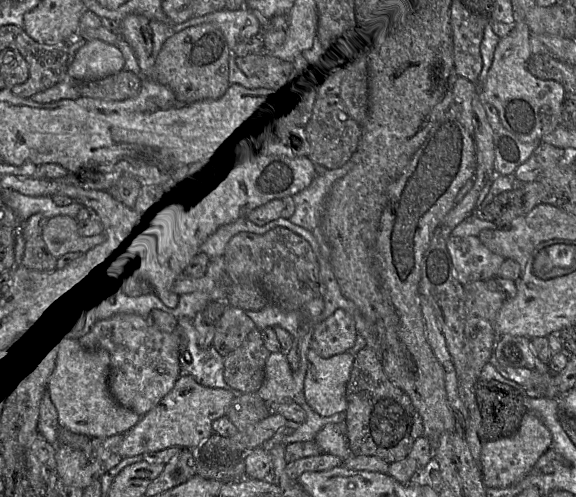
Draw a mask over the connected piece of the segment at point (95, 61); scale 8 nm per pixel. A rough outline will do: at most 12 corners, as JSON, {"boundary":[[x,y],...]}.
{"boundary":[[89,39],[77,50],[68,74],[99,80],[121,71],[118,47]]}

